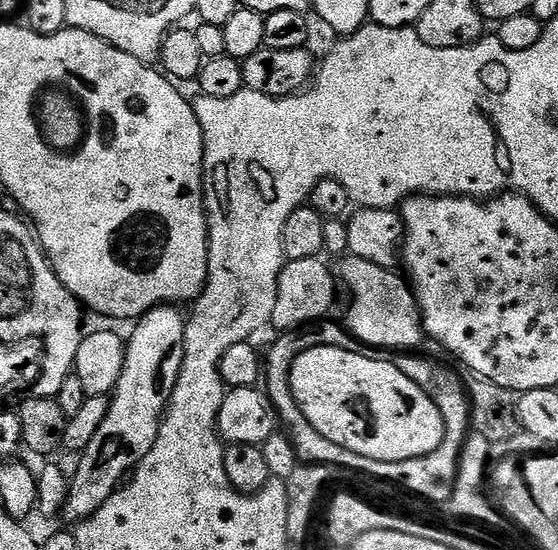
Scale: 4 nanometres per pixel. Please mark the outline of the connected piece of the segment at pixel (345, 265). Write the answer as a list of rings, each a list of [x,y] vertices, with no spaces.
[[[347,254],[335,264],[334,271],[339,282],[348,290],[348,320],[346,326],[361,344],[372,347],[396,347],[392,349],[416,349],[426,336],[422,326],[420,308],[416,305],[416,296],[411,286],[395,270],[378,265],[370,265],[370,261],[362,261],[362,257]]]

